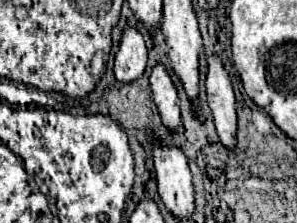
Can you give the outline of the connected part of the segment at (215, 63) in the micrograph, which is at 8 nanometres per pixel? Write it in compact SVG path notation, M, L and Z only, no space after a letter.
M217 54L207 56L207 66L209 66L209 72L205 80L205 90L207 90L209 108L213 112L215 128L217 128L221 142L227 148L233 148L237 116L235 116L235 96L233 96L233 88L229 82L229 74L223 68L223 62Z

